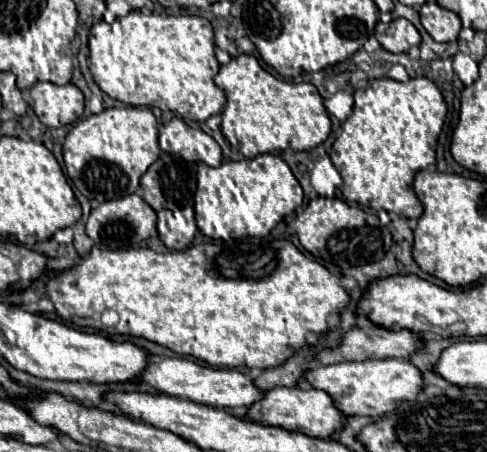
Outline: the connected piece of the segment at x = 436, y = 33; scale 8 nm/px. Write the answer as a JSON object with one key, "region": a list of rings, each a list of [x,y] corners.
{"region":[[[426,2],[420,8],[420,22],[436,42],[454,42],[458,38],[460,32],[458,14],[438,6],[436,2]]]}

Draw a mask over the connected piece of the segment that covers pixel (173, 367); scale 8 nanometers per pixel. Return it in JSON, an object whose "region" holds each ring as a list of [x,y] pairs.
{"region":[[[162,358],[160,362],[152,362],[146,366],[146,370],[140,374],[140,380],[144,380],[148,386],[154,390],[176,396],[176,398],[186,398],[198,404],[206,404],[212,408],[222,408],[222,406],[252,406],[256,400],[264,396],[260,392],[252,378],[236,372],[236,370],[224,370],[224,368],[212,368],[212,366],[202,366],[194,360],[188,358]]]}

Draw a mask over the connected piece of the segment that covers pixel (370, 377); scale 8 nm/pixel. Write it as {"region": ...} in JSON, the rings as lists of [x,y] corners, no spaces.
{"region":[[[364,360],[364,362],[340,362],[330,366],[316,366],[304,374],[304,380],[318,390],[324,390],[334,406],[344,416],[384,416],[402,402],[416,400],[422,390],[422,374],[408,360]]]}

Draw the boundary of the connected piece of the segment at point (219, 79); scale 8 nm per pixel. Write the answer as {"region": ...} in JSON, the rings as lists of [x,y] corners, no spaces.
{"region":[[[242,54],[232,58],[226,66],[220,66],[214,82],[228,98],[222,110],[222,134],[228,138],[230,146],[246,158],[286,148],[310,150],[322,144],[330,134],[330,116],[316,86],[278,80],[268,74],[254,56]]]}

